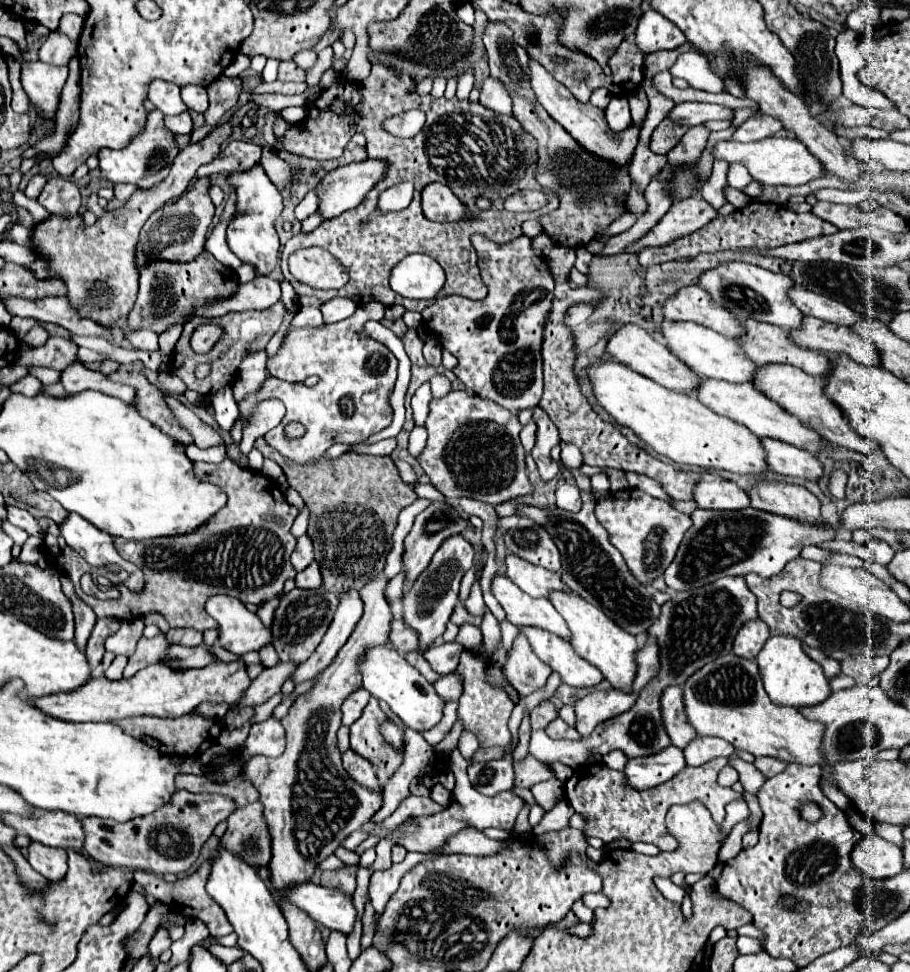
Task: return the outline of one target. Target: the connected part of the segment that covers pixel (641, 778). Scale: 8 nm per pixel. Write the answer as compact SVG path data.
M669 746L659 754L629 760L623 774L631 782L631 786L635 786L635 790L647 790L671 780L683 768L683 752L675 746Z

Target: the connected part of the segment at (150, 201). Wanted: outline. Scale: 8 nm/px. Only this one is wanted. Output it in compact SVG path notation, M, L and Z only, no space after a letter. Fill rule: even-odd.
M225 122L217 126L211 134L207 134L201 142L189 144L179 152L171 166L171 174L153 188L135 190L135 194L127 200L127 204L117 210L105 212L93 226L83 224L83 216L75 214L73 218L51 216L49 220L35 226L35 254L49 260L49 266L65 280L67 298L85 318L91 318L97 324L115 324L123 316L131 312L137 296L139 272L135 266L135 244L139 238L139 230L147 222L147 218L167 204L173 198L179 198L189 182L195 178L199 166L209 164L219 156L219 148L233 134L233 124Z

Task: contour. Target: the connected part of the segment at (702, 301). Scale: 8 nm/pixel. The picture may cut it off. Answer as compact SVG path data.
M699 286L683 288L679 294L665 302L663 310L665 318L671 322L695 322L727 338L739 338L739 334L743 334L743 322L735 318L727 308L711 302L711 296Z

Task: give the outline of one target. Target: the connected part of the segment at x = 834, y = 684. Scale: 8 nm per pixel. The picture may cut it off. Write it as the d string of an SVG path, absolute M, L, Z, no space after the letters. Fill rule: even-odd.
M839 674L839 676L831 678L831 680L829 680L829 684L831 684L831 690L835 692L835 690L845 690L845 688L851 688L851 686L855 686L855 680L853 680L853 678L849 678L849 676L843 676L843 674Z

